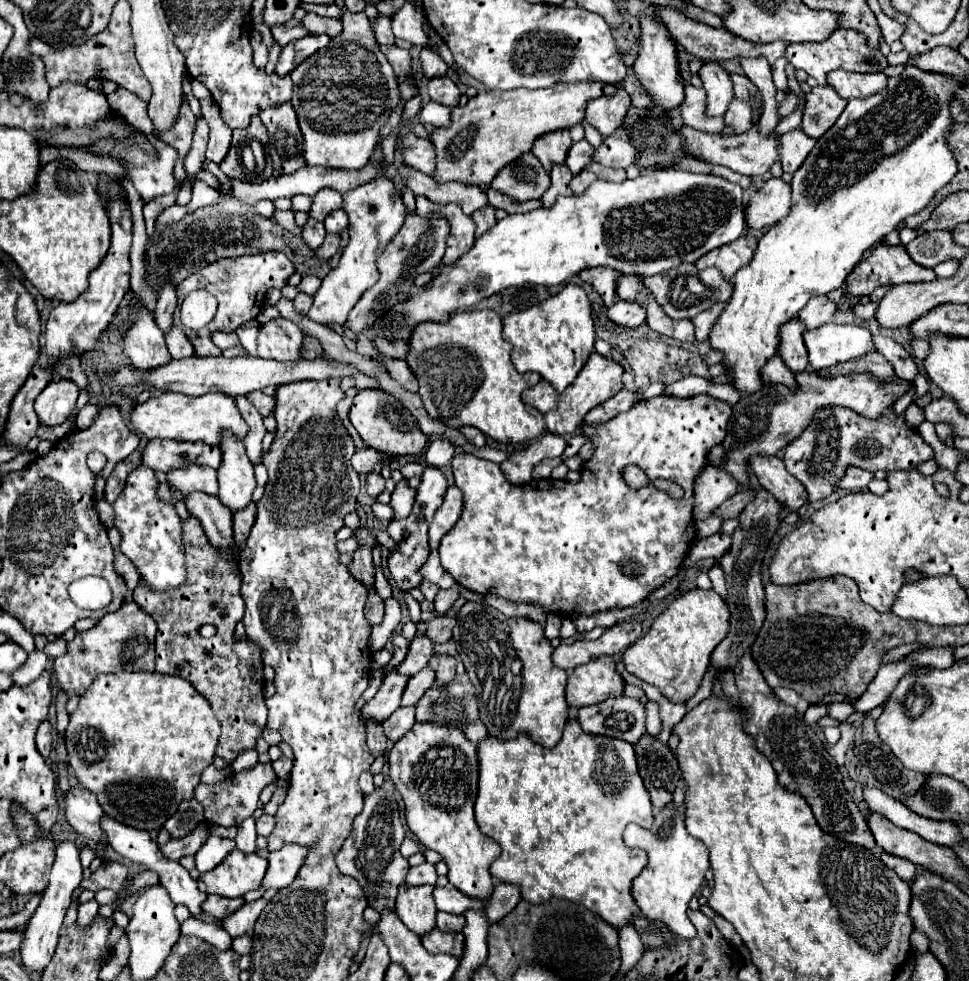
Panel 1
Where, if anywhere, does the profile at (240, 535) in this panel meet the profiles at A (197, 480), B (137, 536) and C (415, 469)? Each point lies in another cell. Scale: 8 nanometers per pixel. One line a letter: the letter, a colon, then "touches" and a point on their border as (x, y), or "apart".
A: apart
B: apart
C: apart

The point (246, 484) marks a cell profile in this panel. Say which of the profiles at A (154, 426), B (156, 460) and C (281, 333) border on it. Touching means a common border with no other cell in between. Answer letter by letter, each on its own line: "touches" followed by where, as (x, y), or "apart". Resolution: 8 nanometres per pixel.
A: touches (228, 430)
B: touches (221, 456)
C: apart

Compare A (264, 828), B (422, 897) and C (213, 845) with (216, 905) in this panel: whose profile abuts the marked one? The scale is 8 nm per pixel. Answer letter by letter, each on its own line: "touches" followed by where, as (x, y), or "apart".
A: apart
B: apart
C: apart

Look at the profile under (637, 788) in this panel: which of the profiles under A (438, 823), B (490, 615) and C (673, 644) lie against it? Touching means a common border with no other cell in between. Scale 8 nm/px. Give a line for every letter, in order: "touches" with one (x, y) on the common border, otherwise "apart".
A: touches (475, 800)
B: touches (531, 738)
C: apart

